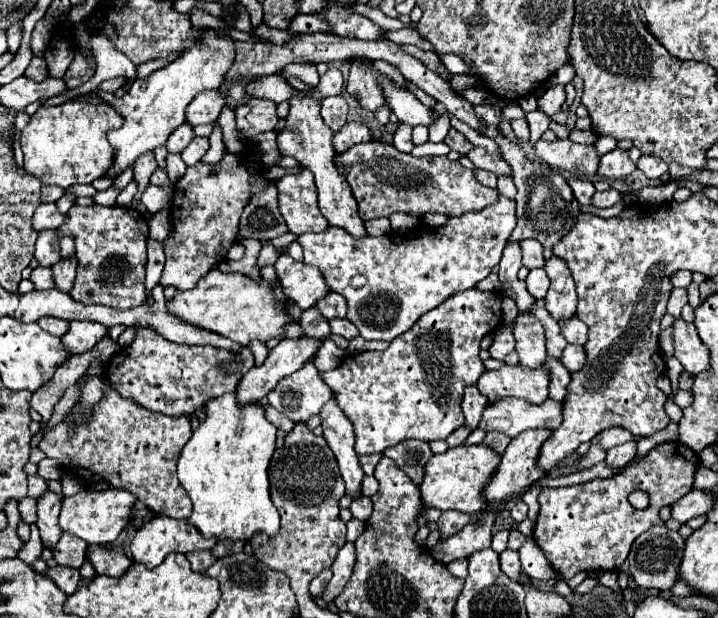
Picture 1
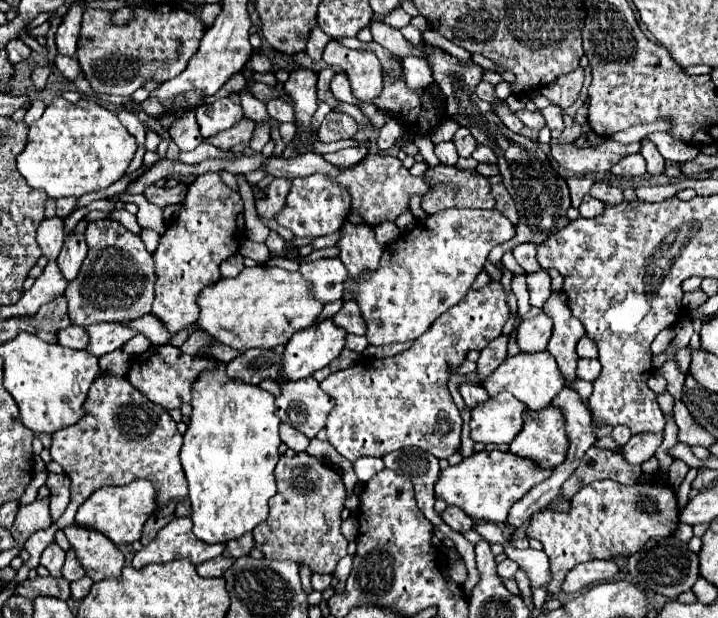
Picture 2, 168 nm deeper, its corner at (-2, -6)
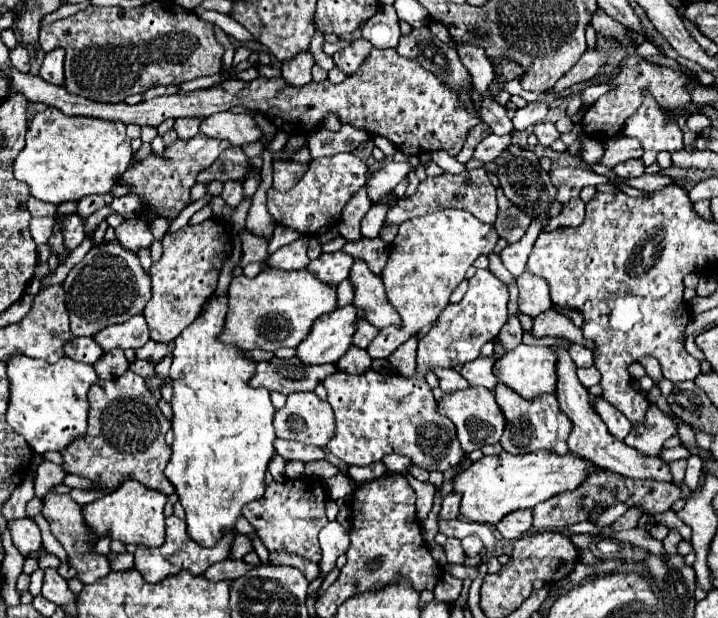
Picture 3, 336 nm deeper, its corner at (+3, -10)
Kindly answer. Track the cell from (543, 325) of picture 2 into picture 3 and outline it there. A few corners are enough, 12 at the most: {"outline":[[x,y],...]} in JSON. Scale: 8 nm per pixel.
{"outline":[[553,309],[533,319],[533,337],[565,337],[591,343],[573,321]]}

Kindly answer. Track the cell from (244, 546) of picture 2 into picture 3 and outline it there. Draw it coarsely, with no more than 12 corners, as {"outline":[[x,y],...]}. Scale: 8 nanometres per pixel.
{"outline":[[235,535],[229,559],[243,559],[251,553],[251,539]]}

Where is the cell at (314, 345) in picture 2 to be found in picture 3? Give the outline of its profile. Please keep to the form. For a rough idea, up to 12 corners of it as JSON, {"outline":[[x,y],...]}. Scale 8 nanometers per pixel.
{"outline":[[347,305],[315,319],[295,347],[301,363],[337,363],[359,311]]}

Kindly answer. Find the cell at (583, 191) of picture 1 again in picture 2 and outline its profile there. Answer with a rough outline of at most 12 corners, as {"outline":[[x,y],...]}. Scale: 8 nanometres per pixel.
{"outline":[[568,177],[572,205],[590,191],[592,177]]}

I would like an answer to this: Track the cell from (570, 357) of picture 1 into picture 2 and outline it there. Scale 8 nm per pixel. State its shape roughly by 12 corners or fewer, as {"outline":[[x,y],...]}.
{"outline":[[580,359],[576,373],[594,381],[602,365],[598,359]]}

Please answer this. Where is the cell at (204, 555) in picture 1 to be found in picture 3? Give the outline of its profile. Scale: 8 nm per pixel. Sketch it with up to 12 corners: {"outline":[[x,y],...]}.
{"outline":[[225,559],[211,565],[203,577],[231,581],[251,569],[245,561]]}

